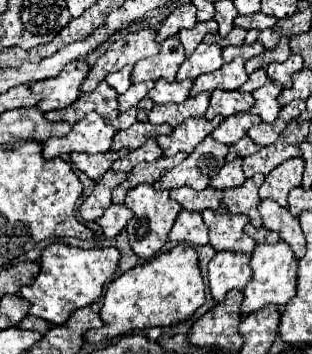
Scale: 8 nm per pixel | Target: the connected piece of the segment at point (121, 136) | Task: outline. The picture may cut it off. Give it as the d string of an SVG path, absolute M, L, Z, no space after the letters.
M137 121L129 129L117 131L111 149L113 151L119 151L119 149L129 149L131 151L131 149L141 147L145 141L155 139L159 135L169 135L171 131L173 131L171 125L151 125L151 123L139 123Z

